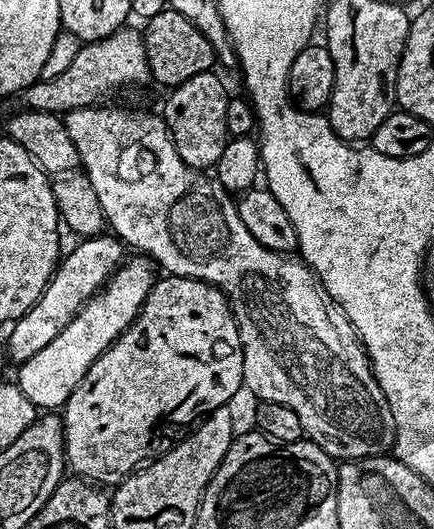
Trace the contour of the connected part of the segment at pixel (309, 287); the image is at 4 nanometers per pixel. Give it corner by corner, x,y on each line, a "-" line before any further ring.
105,107
76,108
73,112
64,113
63,123
67,134
71,134
71,142
75,142
75,150
79,150
80,167
91,178
91,186
95,186
95,194
99,194
99,206
103,206
105,223
111,229
112,235
130,249
141,254
148,254
160,267
161,264
165,267
164,271
168,275
190,276
208,284
216,284
224,296
228,296
229,309
232,310
237,323
243,350
243,384
246,389
250,388
258,396
256,398
258,401
281,403
293,410
299,416
304,435
322,448
328,456
333,457
334,461
362,460
368,456
386,455
395,442
395,418
391,414
391,406
377,384
377,379
373,377
373,369
369,367
369,356
361,345
361,339
358,338
353,323
329,296
329,291
321,287
321,281
317,279
312,268
300,258
275,250
267,250
267,246
251,238
251,230
243,226
243,218
239,218
237,213
237,200
226,192
225,187
212,175
189,168
187,162
179,158
179,150
175,150
175,142
171,138
169,128
160,115
152,116
149,112
124,112
121,108

